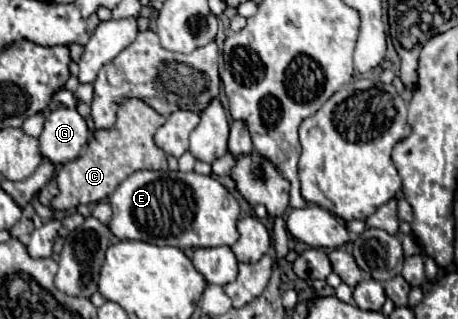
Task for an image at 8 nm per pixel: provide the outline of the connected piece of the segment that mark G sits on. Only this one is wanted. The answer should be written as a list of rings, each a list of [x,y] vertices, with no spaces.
[[[60,107],[46,115],[44,129],[40,133],[40,153],[56,163],[68,163],[78,157],[88,141],[86,121],[76,109]]]

